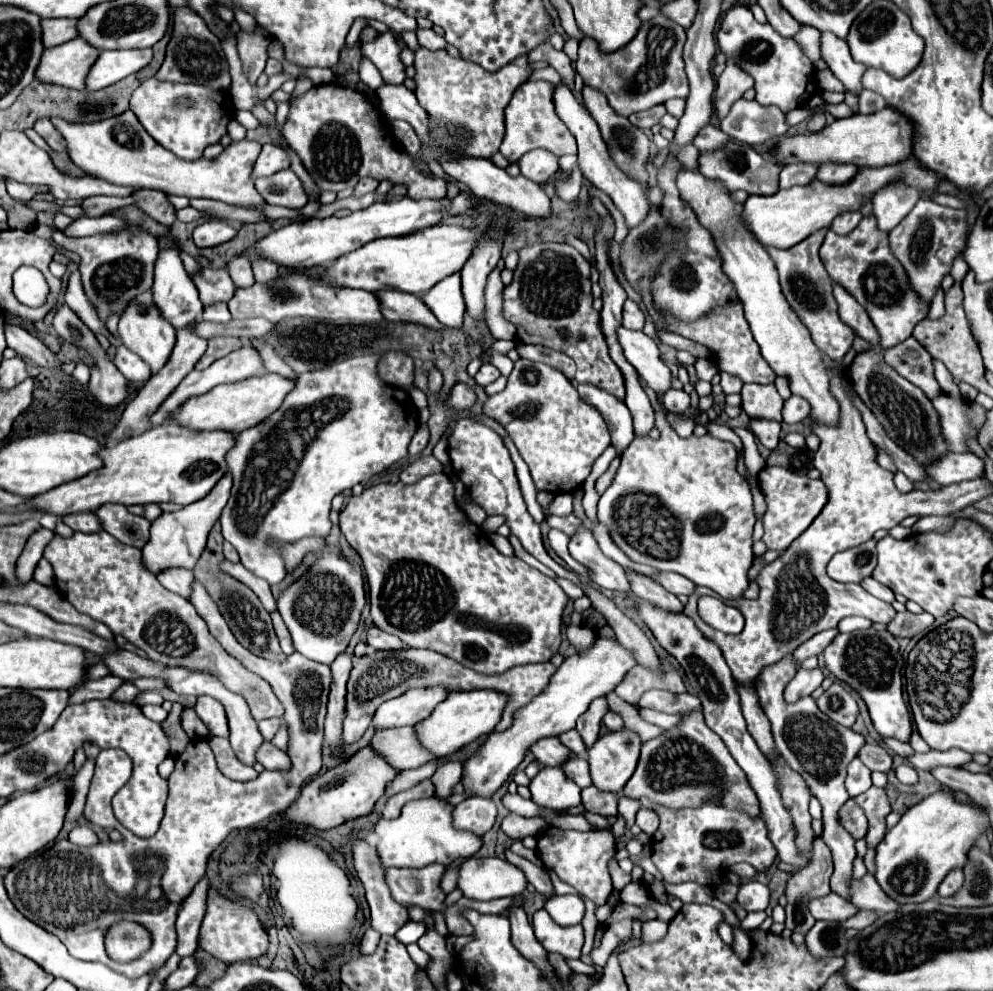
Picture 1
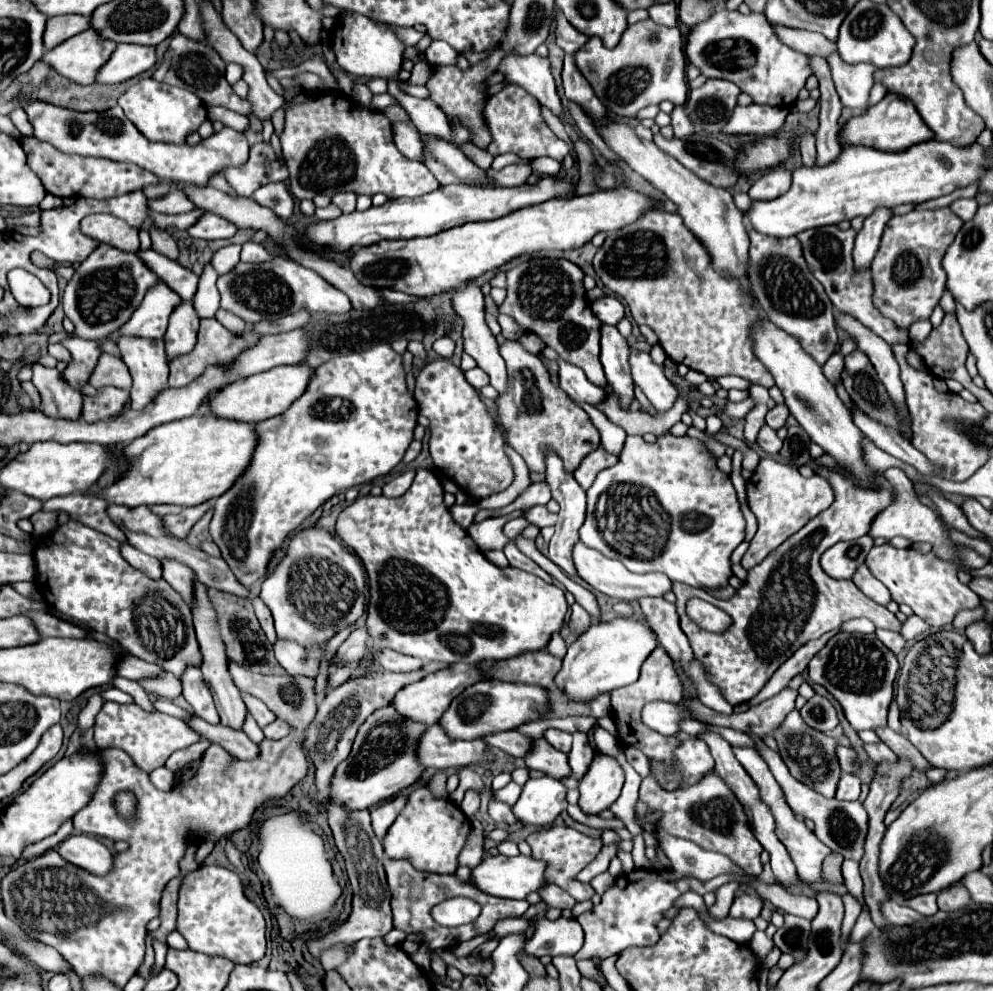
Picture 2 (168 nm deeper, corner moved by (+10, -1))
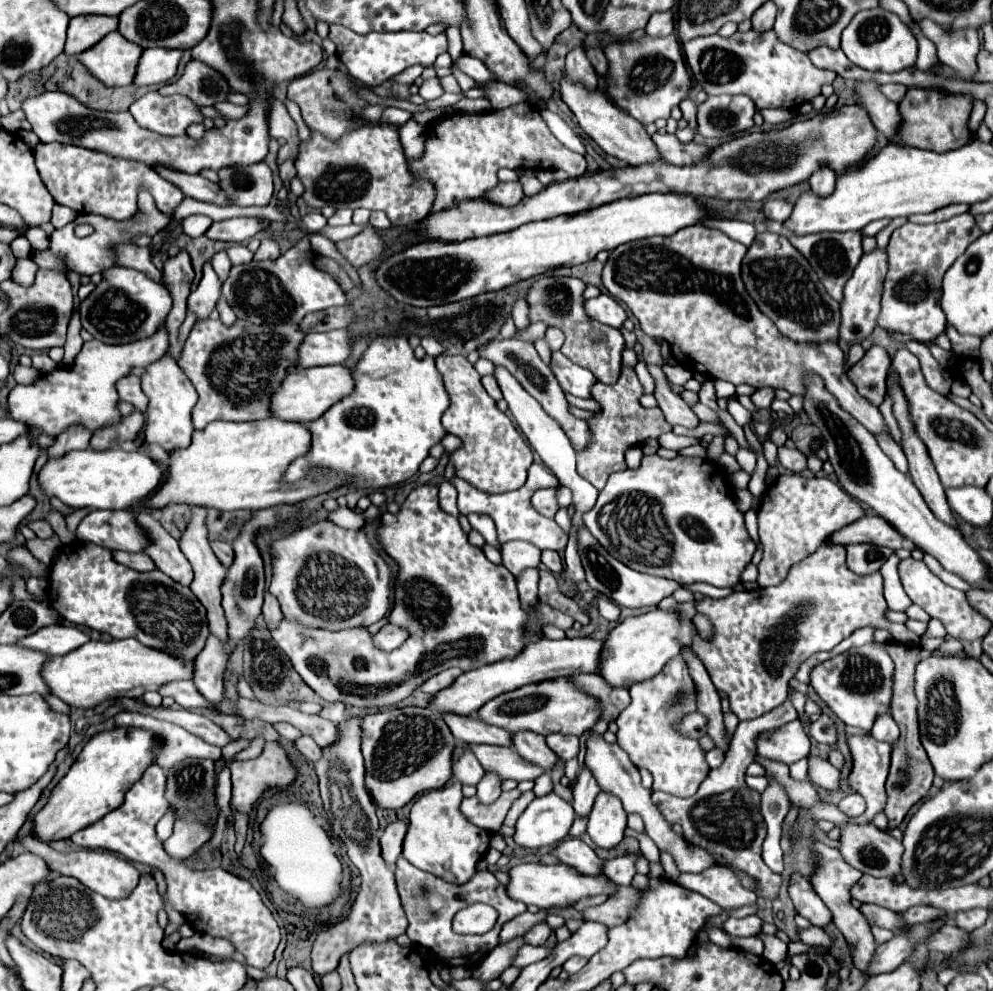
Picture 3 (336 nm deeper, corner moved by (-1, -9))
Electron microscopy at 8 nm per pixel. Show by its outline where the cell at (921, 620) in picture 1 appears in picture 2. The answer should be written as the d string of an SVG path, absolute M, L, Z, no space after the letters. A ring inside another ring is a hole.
M911 615L911 617L903 623L903 627L901 627L901 635L903 635L905 639L913 639L913 637L917 637L917 635L925 633L927 629L929 629L929 625L927 625L921 617Z

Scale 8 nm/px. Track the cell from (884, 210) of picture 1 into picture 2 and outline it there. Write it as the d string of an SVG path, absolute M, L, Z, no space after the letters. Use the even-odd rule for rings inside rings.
M879 207L877 211L873 211L873 215L865 219L863 229L855 237L855 249L853 249L855 271L869 269L873 257L879 251L879 241L889 219L891 219L891 209L887 207Z

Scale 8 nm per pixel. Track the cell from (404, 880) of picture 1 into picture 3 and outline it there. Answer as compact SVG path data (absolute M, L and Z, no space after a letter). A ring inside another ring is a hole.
M398 859L398 863L396 863L396 887L398 887L402 907L406 911L408 923L410 923L408 925L410 941L428 949L442 963L448 961L450 967L452 965L474 965L474 963L478 963L488 951L492 951L498 945L498 933L500 933L502 925L526 911L524 903L516 903L516 901L508 899L506 887L502 883L498 883L498 879L490 871L480 871L468 883L454 885L454 883L446 883L446 881L434 877L432 873L420 871L412 863L408 863L406 859ZM478 901L488 903L498 911L496 925L484 935L456 935L450 927L454 913L460 911L462 907L468 907L470 903L478 903Z

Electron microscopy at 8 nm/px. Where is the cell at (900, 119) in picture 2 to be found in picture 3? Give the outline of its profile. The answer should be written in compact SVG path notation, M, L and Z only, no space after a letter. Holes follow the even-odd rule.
M908 89L904 99L898 103L900 107L900 127L894 135L894 145L908 145L918 149L930 149L930 151L950 151L956 147L962 147L970 141L968 131L968 115L972 109L972 97L970 95L948 95L938 93L936 89Z

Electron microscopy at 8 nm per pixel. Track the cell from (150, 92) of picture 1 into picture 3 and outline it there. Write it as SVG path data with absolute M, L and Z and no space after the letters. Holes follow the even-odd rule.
M150 91L130 105L130 113L136 123L158 135L176 137L186 135L186 129L194 123L204 123L200 105L186 95L162 97L158 91Z

